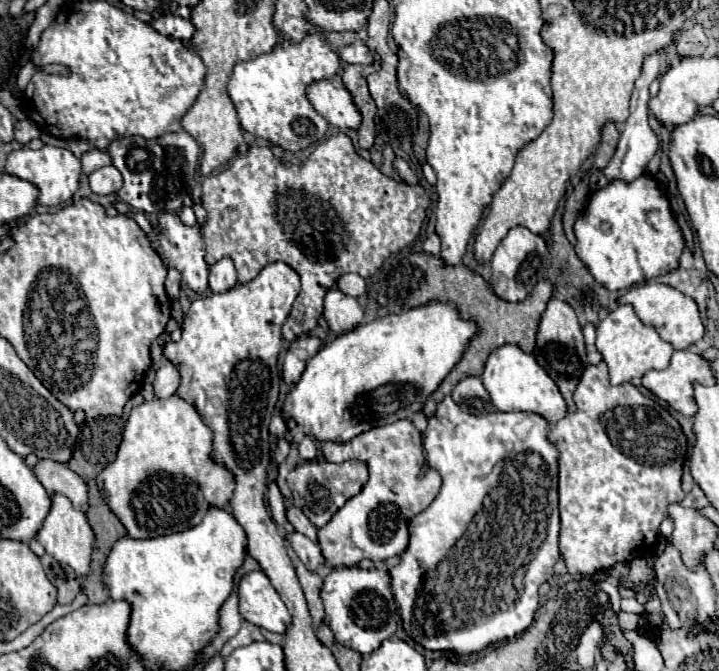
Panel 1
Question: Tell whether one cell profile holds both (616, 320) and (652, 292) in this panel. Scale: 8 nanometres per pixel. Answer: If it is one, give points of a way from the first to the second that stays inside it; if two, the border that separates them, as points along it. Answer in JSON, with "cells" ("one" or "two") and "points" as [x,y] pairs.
{"cells":"two","points":[[619,304],[631,304],[639,319],[644,324],[653,325],[657,333],[676,350]]}

